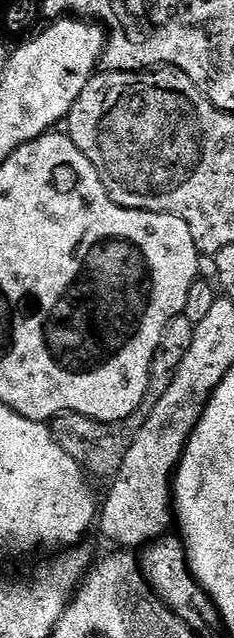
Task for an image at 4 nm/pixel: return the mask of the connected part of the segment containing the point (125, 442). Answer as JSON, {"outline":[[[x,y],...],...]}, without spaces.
{"outline":[[[183,313],[169,320],[169,324],[165,324],[165,332],[161,332],[161,344],[157,344],[157,352],[153,352],[145,400],[138,410],[125,416],[120,422],[98,422],[80,414],[68,413],[58,414],[57,417],[50,419],[51,435],[57,440],[57,444],[61,444],[67,455],[88,475],[96,474],[99,478],[111,480],[118,474],[137,432],[141,432],[141,424],[145,424],[147,415],[153,412],[153,408],[157,408],[157,400],[165,396],[177,368],[181,368],[181,360],[185,360],[193,344],[196,329],[196,323],[190,322]]]}

